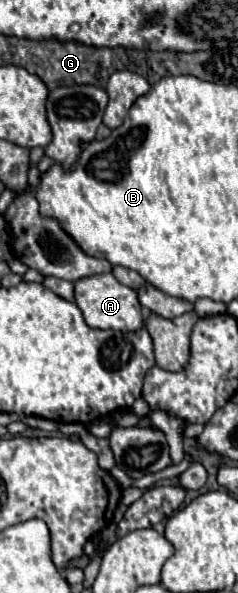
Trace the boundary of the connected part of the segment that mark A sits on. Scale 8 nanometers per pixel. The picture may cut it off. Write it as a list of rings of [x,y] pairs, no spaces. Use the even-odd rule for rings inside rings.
[[[112,273],[90,275],[86,279],[78,279],[74,283],[74,301],[84,313],[84,319],[90,327],[96,329],[116,329],[116,331],[136,331],[144,327],[142,307],[138,303],[136,291],[118,283]]]

